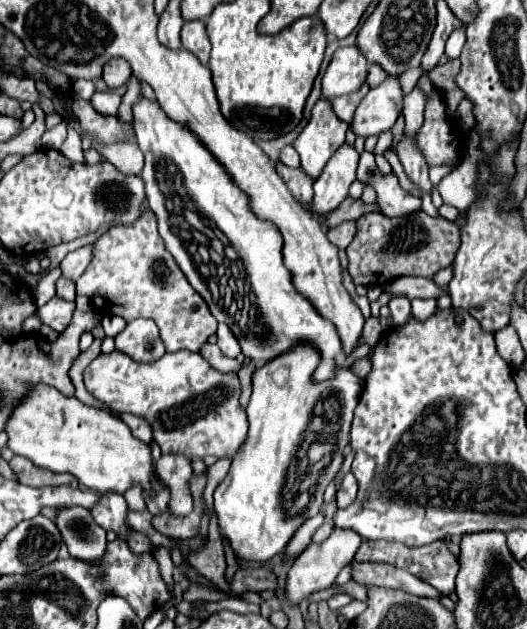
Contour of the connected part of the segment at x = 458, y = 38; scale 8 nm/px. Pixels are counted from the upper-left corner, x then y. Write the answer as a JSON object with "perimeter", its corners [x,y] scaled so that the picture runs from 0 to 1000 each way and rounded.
{"perimeter":[[[869,43],[846,65],[844,87],[850,94],[865,94],[873,91],[880,75],[880,65],[884,65],[884,46],[880,46],[880,43]]]}

